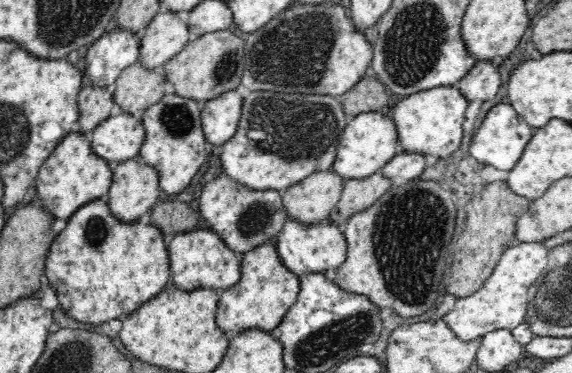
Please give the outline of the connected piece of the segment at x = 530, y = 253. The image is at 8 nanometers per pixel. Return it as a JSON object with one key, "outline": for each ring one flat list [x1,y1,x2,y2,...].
{"outline":[[524,242,506,249,480,290,466,298,457,299,453,309,442,320,464,342,481,339,498,329,514,330,526,321,529,290,545,272,549,264,548,254,545,244,538,242]]}

